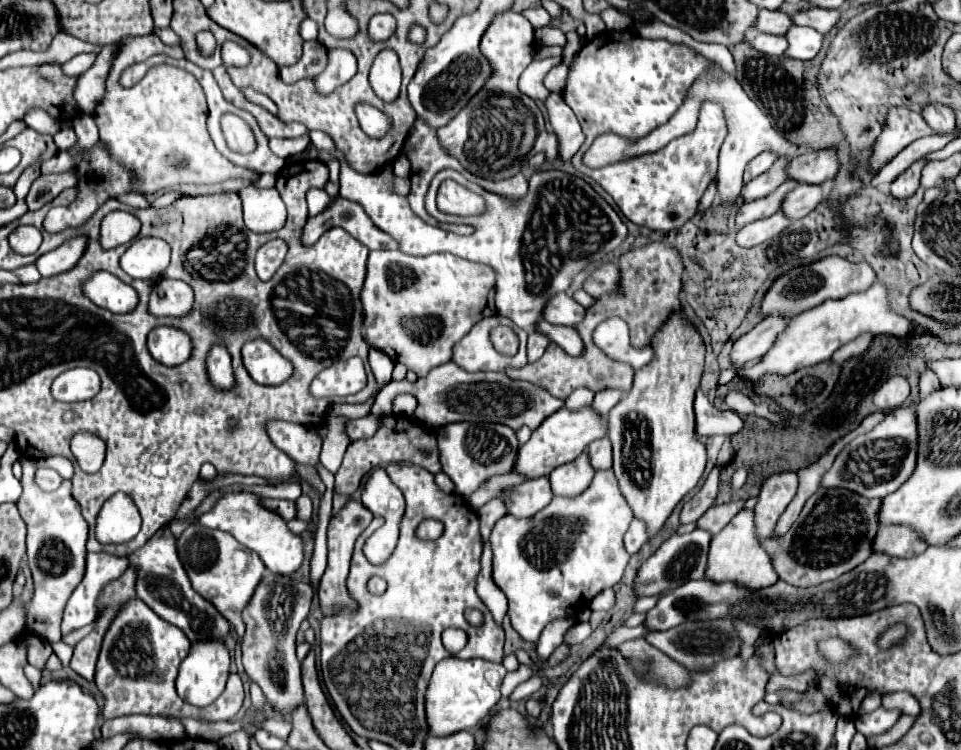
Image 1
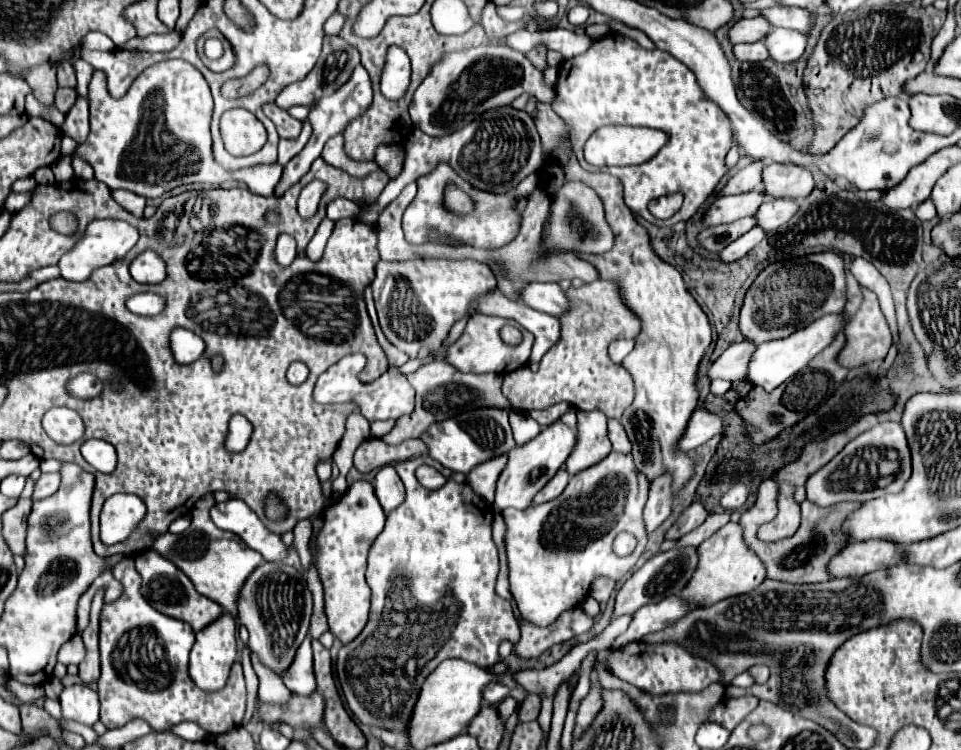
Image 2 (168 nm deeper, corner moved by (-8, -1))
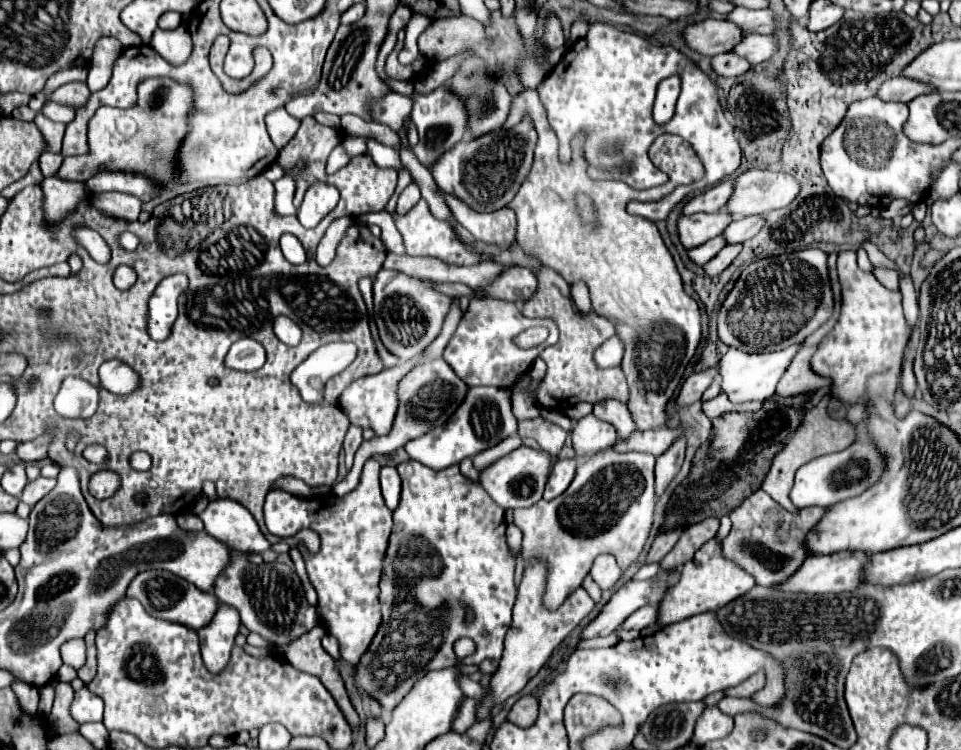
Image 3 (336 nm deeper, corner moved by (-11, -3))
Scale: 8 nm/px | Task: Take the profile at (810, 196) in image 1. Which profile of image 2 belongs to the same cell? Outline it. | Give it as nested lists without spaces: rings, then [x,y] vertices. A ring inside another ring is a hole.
[[[769,197],[757,211],[757,219],[761,227],[777,229],[787,223],[799,211],[799,203],[795,199],[783,197]]]

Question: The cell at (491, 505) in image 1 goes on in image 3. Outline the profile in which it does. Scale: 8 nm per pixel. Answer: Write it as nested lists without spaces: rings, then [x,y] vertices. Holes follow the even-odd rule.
[[[518,447],[514,449],[514,453],[508,453],[502,459],[488,465],[486,469],[482,469],[480,485],[502,509],[530,507],[542,499],[542,491],[544,491],[548,473],[550,473],[550,455],[548,453],[538,453],[530,447]]]

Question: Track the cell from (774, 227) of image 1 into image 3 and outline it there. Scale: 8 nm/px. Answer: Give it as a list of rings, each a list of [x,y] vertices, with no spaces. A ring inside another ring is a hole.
[[[726,245],[714,259],[710,259],[706,265],[704,265],[704,275],[708,277],[716,277],[718,273],[722,273],[730,263],[732,259],[742,251],[742,245]]]

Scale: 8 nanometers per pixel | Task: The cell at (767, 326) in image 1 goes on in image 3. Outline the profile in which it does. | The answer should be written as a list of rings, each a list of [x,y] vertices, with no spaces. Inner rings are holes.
[[[710,367],[710,369],[700,371],[700,373],[692,373],[692,375],[684,381],[684,385],[680,387],[678,397],[674,399],[676,407],[686,407],[686,405],[692,405],[692,403],[700,401],[704,389],[710,385],[712,379],[716,379],[716,375],[718,375],[718,369],[716,369],[716,367]]]

